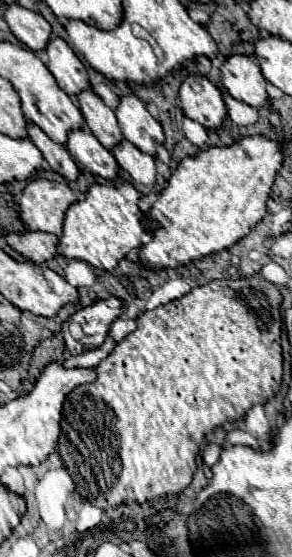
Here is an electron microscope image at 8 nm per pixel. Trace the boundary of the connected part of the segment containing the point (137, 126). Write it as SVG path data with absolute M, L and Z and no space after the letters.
M135 94L121 96L119 106L115 108L115 116L119 120L123 136L141 152L155 156L155 148L165 140L163 128Z

